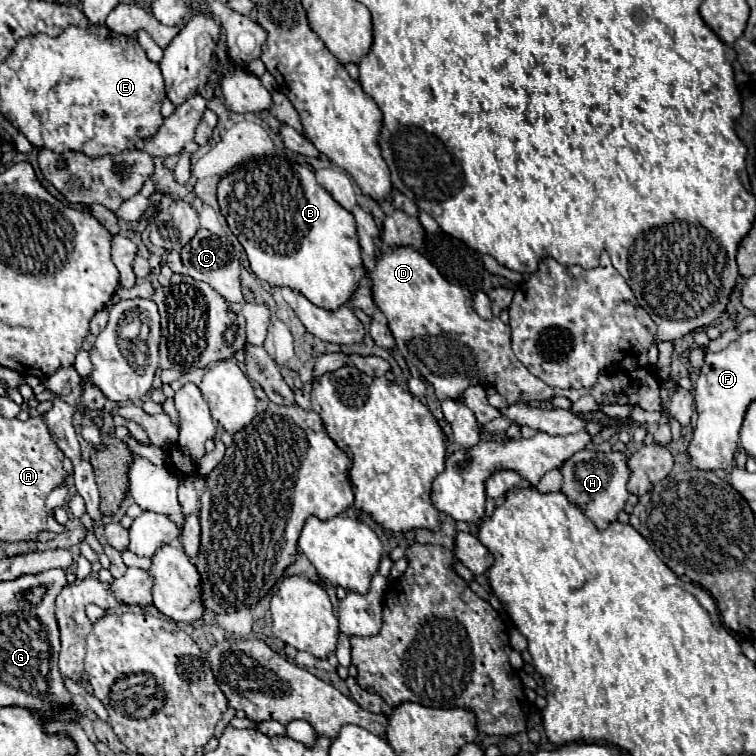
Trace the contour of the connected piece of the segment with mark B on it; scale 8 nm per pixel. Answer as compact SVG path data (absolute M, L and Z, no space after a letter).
M278 156L248 160L220 180L218 202L260 280L298 290L326 310L338 310L352 298L366 274L356 222L316 182L310 168Z

